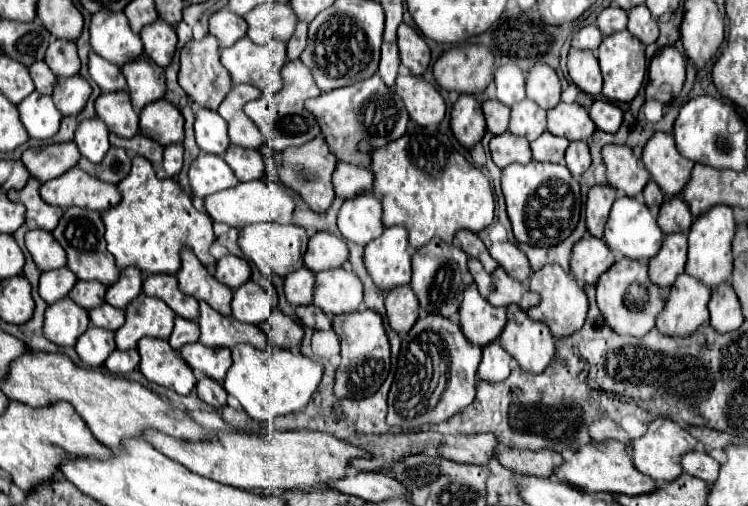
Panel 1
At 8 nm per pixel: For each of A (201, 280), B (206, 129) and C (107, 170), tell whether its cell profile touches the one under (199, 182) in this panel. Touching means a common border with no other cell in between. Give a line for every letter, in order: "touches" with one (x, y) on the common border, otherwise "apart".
A: apart
B: touches (211, 153)
C: apart

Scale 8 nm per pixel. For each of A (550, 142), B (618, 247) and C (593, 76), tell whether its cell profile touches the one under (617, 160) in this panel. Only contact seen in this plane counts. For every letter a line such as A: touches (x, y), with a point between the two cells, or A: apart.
A: apart
B: touches (627, 195)
C: apart

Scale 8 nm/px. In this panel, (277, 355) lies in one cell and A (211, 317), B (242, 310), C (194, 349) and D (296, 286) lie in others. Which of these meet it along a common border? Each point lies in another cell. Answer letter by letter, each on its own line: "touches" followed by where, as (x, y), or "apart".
A: touches (251, 346)
B: apart
C: touches (230, 366)
D: apart

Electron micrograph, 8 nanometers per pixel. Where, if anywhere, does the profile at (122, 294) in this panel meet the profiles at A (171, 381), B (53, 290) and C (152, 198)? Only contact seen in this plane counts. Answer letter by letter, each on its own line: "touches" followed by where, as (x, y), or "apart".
A: apart
B: apart
C: touches (136, 267)

